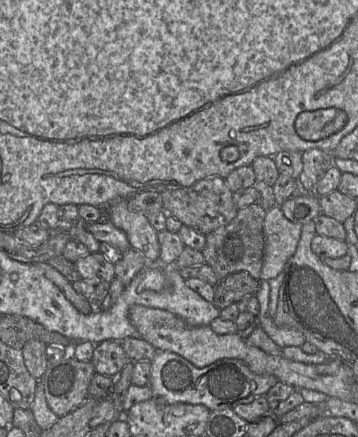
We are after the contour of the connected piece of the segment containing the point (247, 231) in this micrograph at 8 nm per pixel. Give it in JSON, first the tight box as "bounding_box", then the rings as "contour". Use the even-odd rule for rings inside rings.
{"bounding_box":[201,203,267,280],"contour":[[[257,203],[239,209],[232,222],[206,235],[206,245],[201,251],[205,262],[212,267],[219,280],[237,272],[248,272],[260,280],[264,255],[264,220],[267,211]]]}

